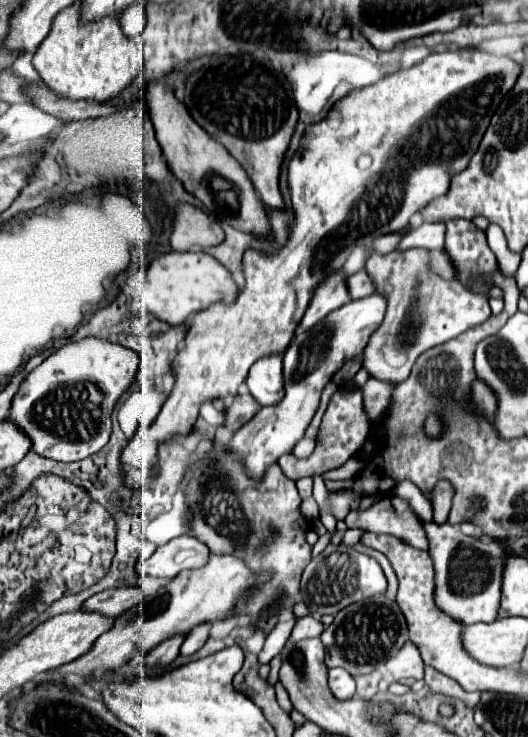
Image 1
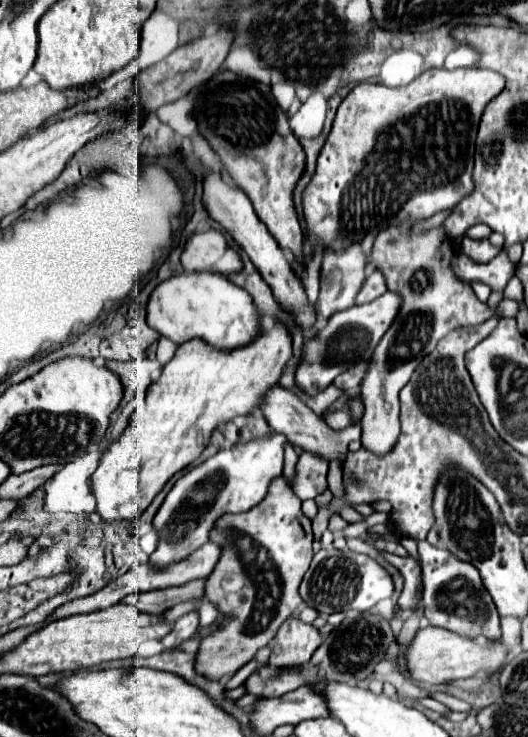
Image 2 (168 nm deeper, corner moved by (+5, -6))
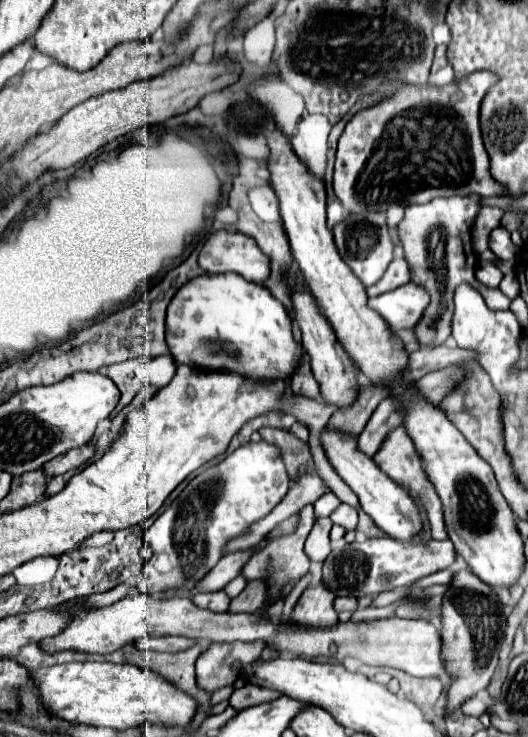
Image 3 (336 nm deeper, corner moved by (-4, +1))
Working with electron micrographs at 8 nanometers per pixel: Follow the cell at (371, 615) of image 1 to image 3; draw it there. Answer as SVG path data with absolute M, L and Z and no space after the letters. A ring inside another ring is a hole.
M245 684L241 688L237 688L233 694L231 694L231 706L237 708L237 710L243 710L243 708L249 708L249 706L255 706L255 704L261 704L261 702L269 702L269 700L275 700L281 692L277 690L271 690L271 688L261 688L257 684Z

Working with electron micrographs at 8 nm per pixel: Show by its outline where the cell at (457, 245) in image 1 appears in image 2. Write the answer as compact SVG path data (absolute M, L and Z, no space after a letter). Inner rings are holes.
M462 237L460 239L460 251L466 253L470 259L486 263L488 259L494 259L502 249L494 247L488 239L470 239L470 237Z

